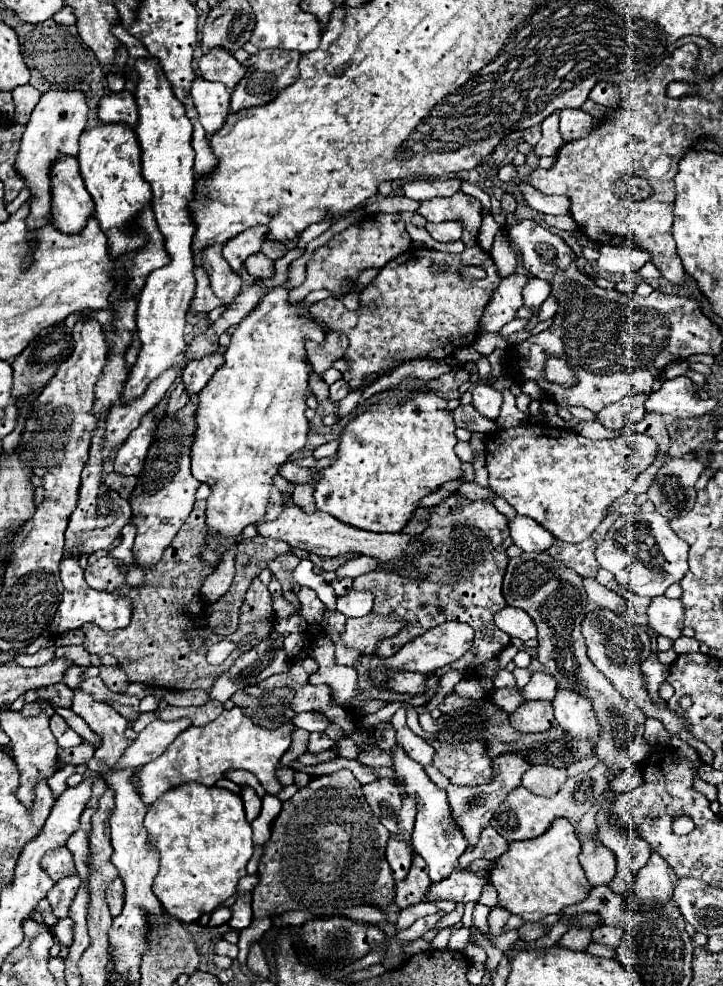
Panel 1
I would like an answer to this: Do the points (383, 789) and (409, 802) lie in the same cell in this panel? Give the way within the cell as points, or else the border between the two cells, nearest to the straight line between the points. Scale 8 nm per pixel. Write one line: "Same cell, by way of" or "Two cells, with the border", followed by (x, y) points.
Two cells, with the border (396, 836), (396, 834), (399, 834), (401, 832), (401, 826), (399, 825), (399, 813), (402, 807), (402, 798)

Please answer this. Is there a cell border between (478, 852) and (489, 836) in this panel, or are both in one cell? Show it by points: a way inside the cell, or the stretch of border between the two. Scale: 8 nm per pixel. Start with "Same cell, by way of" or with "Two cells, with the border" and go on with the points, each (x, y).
Same cell, by way of (483, 844)

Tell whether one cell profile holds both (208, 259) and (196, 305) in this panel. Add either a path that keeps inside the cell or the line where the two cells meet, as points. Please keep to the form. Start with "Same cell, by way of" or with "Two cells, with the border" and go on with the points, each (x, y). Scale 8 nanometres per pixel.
Two cells, with the border (197, 265), (199, 267), (202, 267), (207, 272), (209, 283), (211, 289), (213, 290), (213, 293), (215, 293), (215, 295), (223, 303)

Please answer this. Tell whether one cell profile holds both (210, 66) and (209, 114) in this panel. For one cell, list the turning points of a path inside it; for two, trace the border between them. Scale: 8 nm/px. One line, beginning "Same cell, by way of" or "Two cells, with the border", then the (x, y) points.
Two cells, with the border (199, 75), (203, 76), (204, 80), (219, 82), (220, 84), (226, 85), (231, 91)

